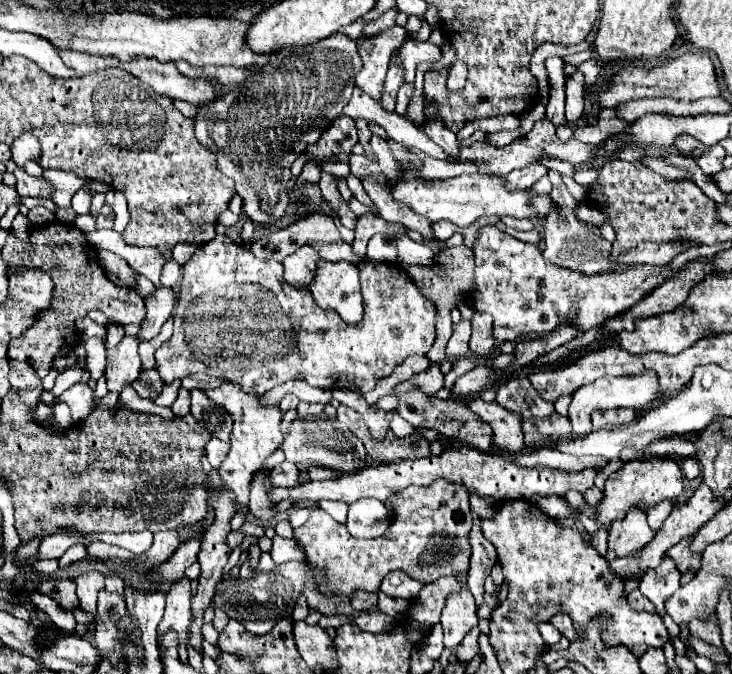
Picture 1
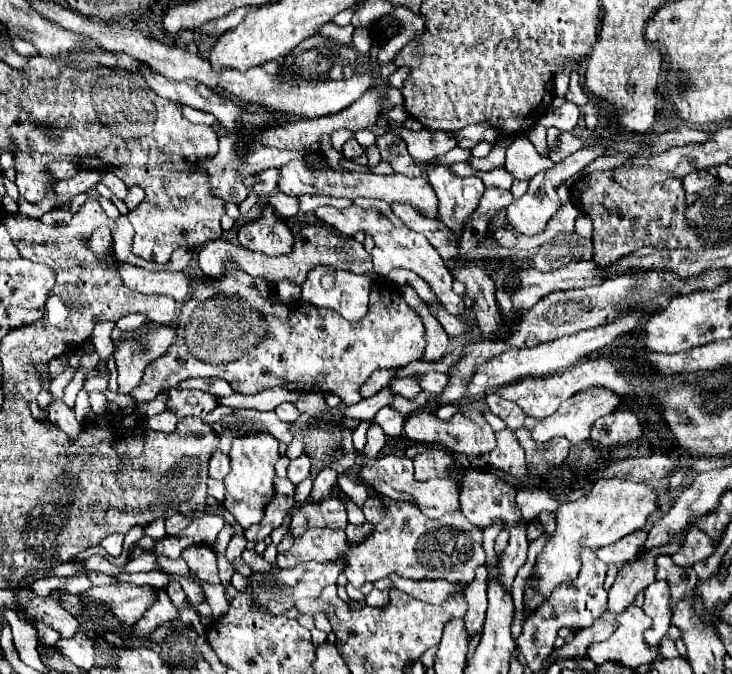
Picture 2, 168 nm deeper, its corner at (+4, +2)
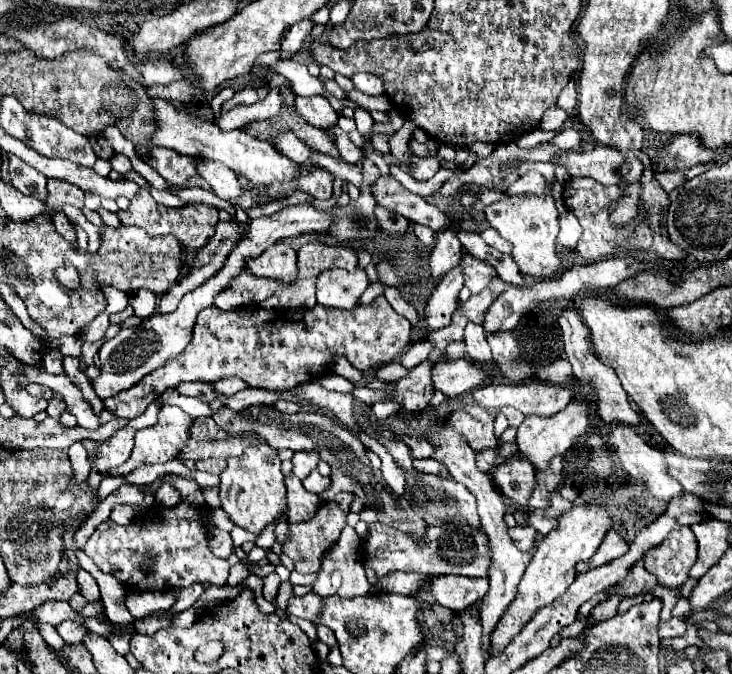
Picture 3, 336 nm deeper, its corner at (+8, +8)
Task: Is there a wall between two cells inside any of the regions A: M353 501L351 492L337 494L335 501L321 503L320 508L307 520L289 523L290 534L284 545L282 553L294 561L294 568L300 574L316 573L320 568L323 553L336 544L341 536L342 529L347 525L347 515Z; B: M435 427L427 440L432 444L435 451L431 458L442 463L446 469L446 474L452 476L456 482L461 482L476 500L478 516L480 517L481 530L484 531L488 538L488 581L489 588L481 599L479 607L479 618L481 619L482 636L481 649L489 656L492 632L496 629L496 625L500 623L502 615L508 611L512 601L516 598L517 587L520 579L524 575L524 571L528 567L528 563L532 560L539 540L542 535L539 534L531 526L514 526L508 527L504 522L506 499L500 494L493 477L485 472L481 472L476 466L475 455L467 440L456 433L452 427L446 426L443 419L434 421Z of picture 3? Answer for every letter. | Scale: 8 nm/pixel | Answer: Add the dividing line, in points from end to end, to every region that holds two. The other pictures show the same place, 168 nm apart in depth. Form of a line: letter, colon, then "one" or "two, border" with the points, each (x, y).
A: one
B: two, border (509, 527), (507, 533), (511, 541), (522, 550), (526, 550), (532, 545), (537, 532)

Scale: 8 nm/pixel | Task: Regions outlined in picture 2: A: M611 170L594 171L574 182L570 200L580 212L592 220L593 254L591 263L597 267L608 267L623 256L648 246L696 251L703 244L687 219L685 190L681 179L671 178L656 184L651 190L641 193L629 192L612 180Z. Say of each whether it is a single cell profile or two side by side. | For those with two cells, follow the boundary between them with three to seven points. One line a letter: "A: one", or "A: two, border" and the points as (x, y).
A: one

